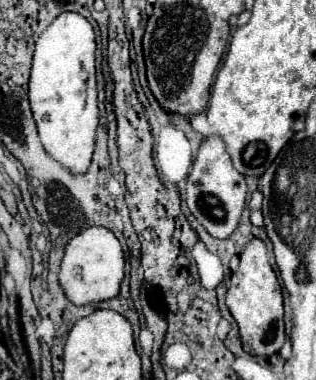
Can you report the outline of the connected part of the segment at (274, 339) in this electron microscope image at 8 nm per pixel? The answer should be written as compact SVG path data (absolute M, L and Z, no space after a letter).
M253 238L239 256L239 268L229 278L227 306L239 326L241 344L247 354L269 358L283 348L283 342L285 342L283 292L281 292L277 274L269 264L267 248L259 238Z

